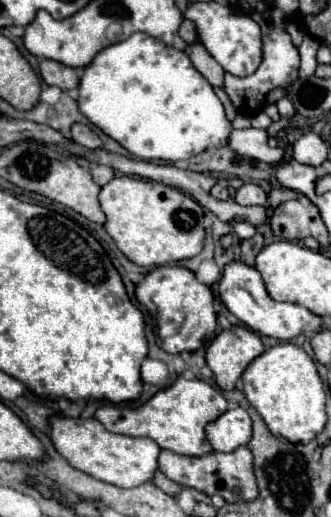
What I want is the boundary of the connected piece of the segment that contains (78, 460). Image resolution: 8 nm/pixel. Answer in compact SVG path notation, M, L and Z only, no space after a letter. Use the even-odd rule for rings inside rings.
M50 418L52 430L50 438L54 448L78 470L94 476L96 480L120 486L120 488L136 488L154 478L158 470L158 454L160 446L150 438L130 438L122 434L108 432L98 420L84 418Z

